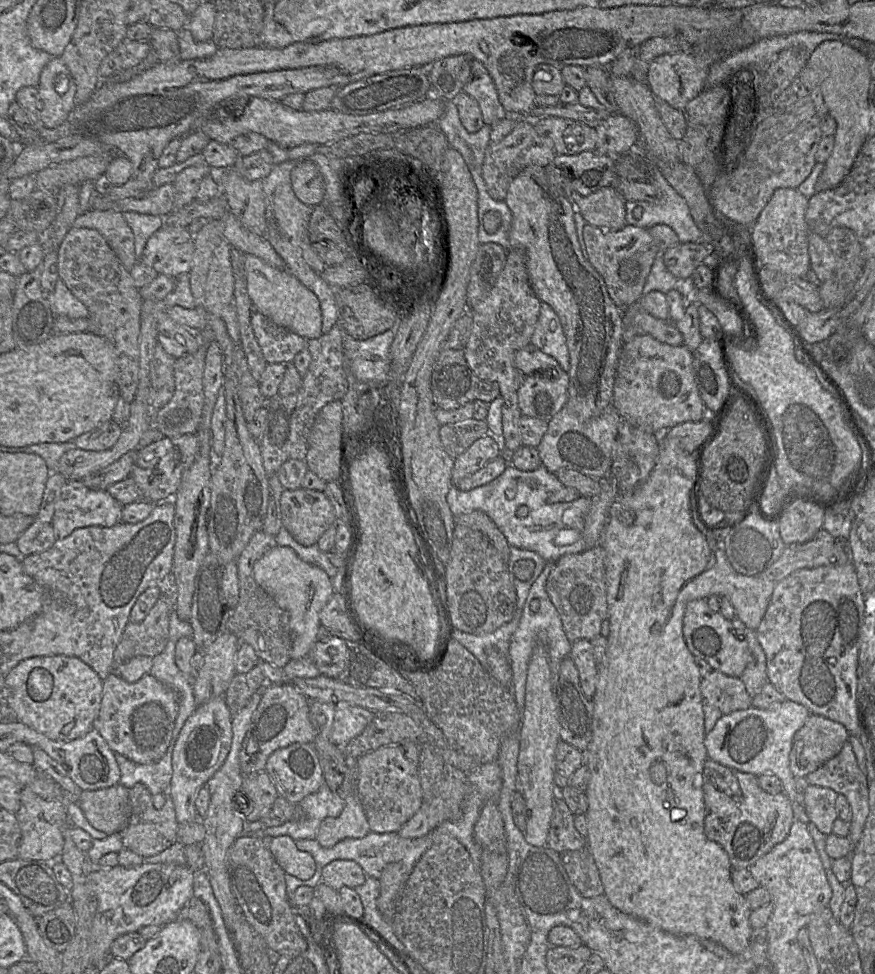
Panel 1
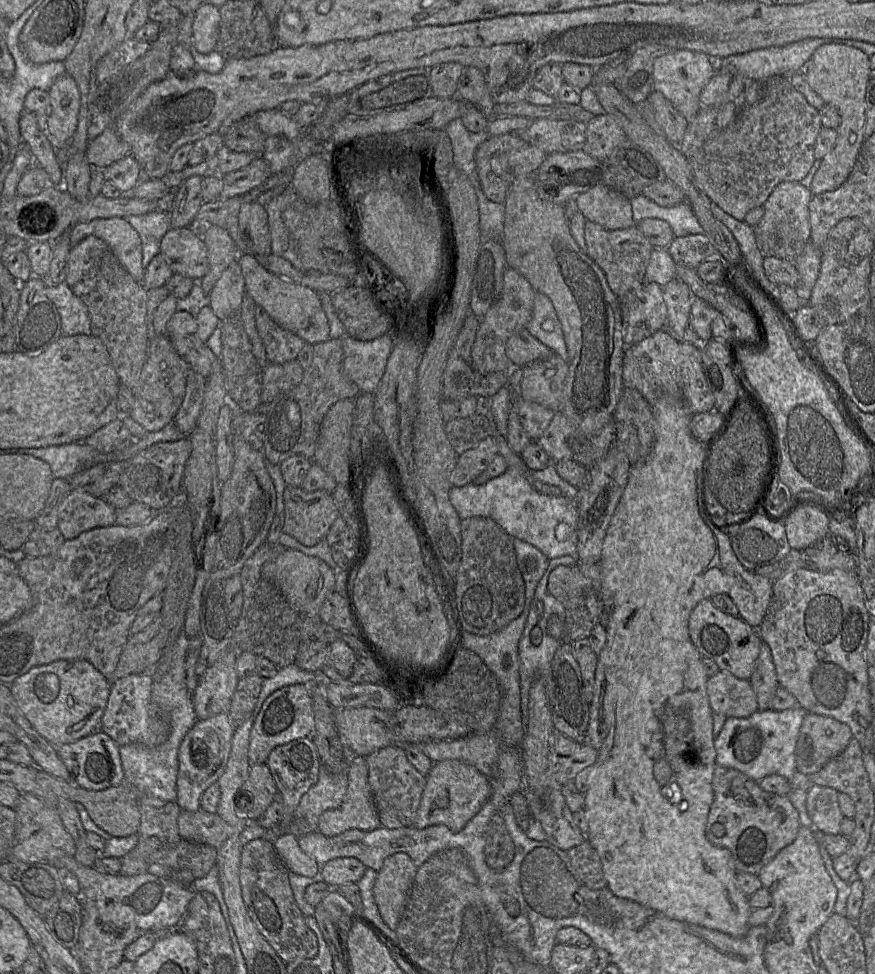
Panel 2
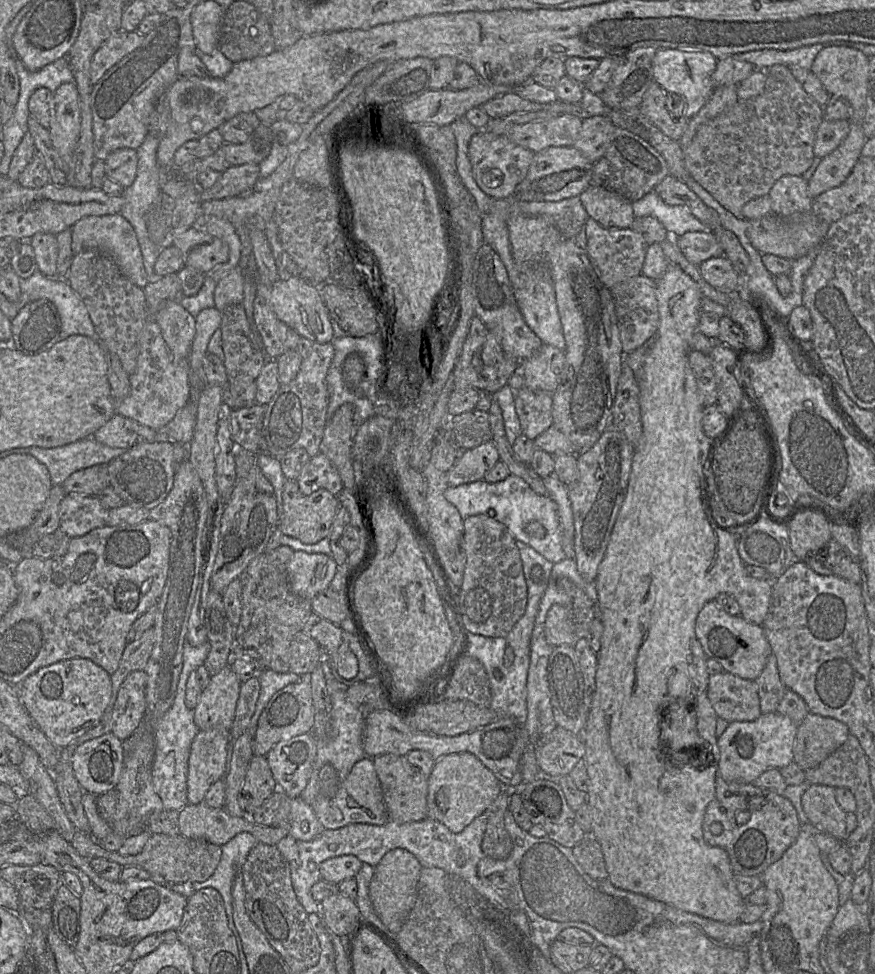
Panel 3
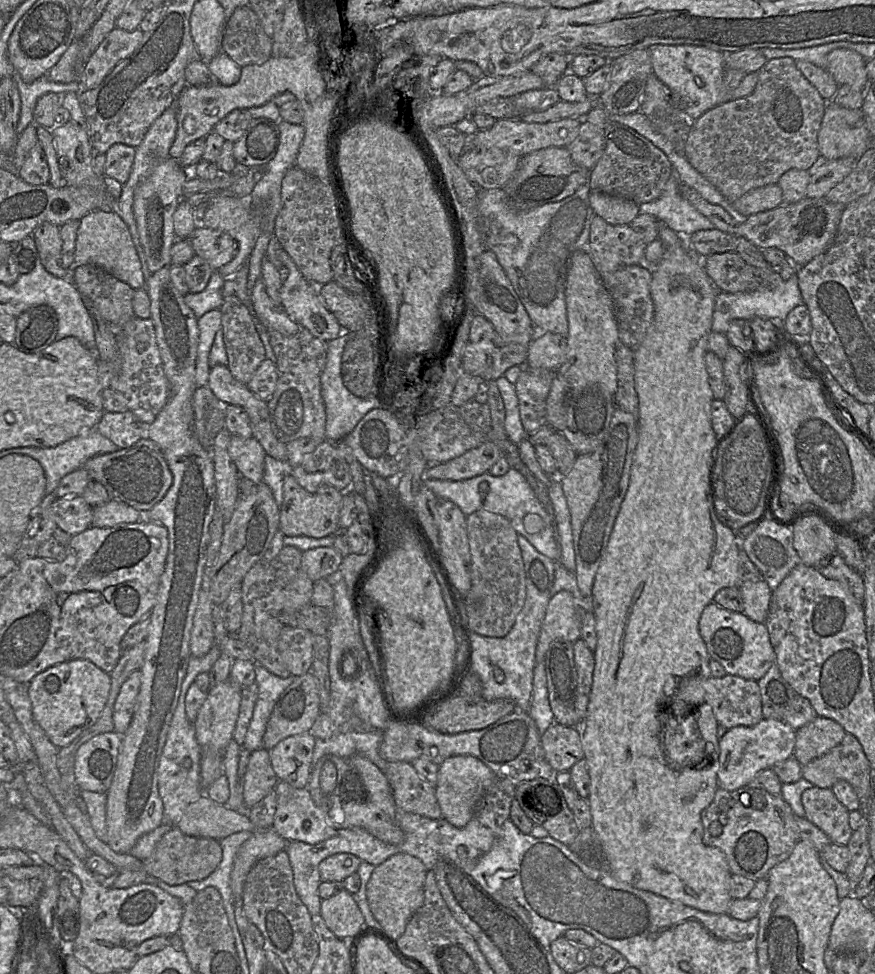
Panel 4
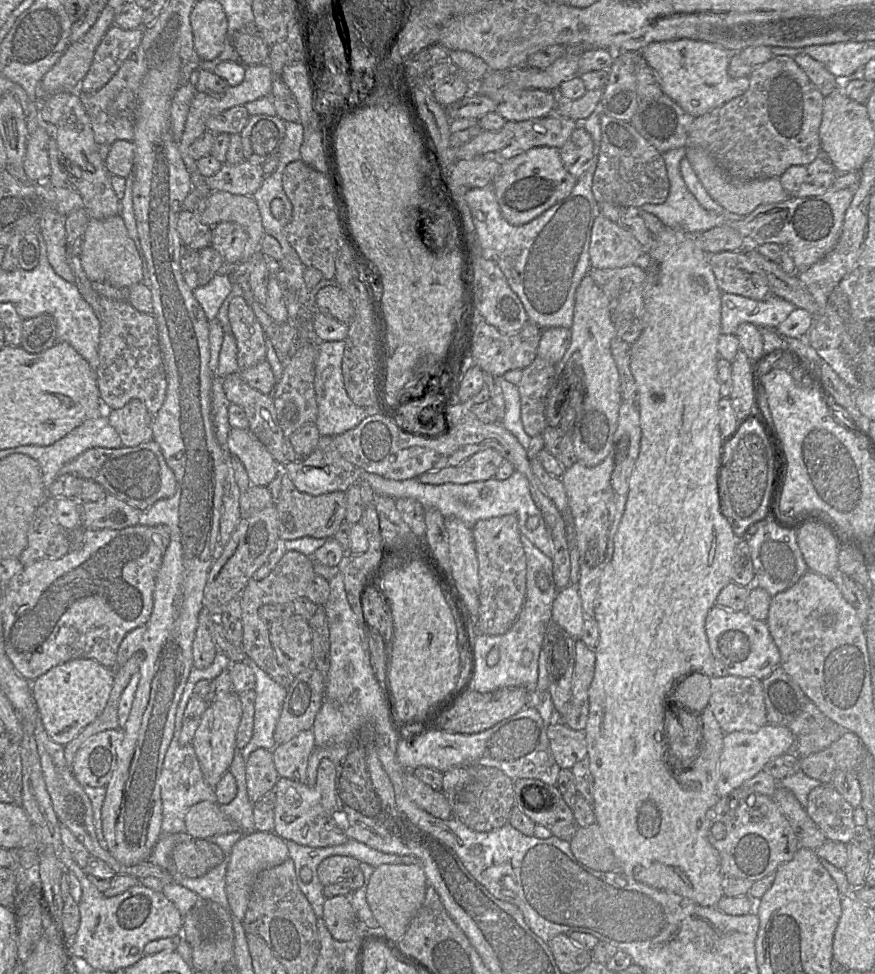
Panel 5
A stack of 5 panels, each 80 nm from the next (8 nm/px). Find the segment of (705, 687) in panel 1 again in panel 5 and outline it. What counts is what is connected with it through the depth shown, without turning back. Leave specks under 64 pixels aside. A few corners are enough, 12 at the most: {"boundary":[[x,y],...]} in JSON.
{"boundary":[[710,677],[708,707],[725,734],[768,724],[761,680]]}

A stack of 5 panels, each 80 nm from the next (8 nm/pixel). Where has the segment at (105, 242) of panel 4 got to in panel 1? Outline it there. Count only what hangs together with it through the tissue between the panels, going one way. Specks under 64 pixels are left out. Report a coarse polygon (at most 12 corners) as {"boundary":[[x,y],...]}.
{"boundary":[[90,210],[73,227],[98,231],[128,271],[134,234],[123,213]]}

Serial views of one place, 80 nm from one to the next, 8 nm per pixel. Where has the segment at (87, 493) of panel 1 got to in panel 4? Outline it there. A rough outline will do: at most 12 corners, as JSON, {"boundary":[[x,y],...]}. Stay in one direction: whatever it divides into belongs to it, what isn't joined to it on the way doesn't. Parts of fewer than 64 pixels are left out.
{"boundary":[[81,495],[57,498],[51,518],[75,536],[92,526],[93,507]]}

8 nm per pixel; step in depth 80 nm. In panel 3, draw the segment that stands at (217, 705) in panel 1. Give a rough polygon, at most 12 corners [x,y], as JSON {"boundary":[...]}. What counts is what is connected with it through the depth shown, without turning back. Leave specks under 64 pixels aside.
{"boundary":[[199,730],[191,744],[188,804],[227,772],[230,730]]}

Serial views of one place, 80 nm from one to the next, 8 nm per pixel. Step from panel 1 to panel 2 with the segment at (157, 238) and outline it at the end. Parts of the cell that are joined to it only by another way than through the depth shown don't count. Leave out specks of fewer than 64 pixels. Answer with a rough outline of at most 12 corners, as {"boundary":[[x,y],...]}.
{"boundary":[[189,227],[164,235],[160,252],[173,274],[200,280],[207,248]]}

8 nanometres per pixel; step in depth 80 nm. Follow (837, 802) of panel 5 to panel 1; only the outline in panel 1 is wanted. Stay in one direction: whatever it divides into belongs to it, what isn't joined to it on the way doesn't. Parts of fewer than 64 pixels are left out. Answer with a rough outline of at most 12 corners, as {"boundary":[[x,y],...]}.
{"boundary":[[810,784],[803,806],[810,823],[825,835],[838,818],[837,796]]}

